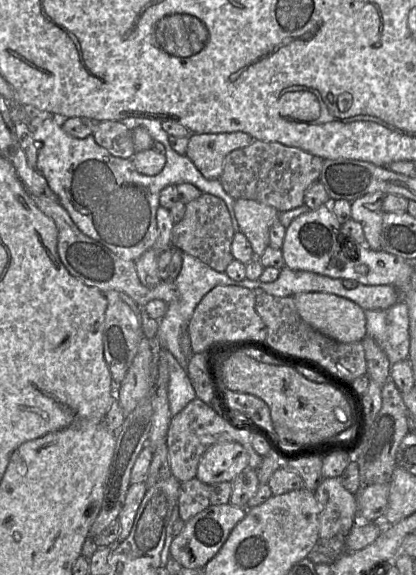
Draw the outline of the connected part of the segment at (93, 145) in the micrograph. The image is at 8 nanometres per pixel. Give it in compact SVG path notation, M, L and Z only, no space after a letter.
M34 114L29 123L38 146L35 169L44 176L49 187L56 194L58 202L67 210L71 219L83 234L101 243L120 258L136 261L154 245L158 238L156 213L160 206L161 191L168 185L181 183L190 183L202 193L208 193L222 199L228 207L234 231L240 232L233 208L236 199L225 192L219 179L206 179L186 155L179 155L172 149L169 143L169 135L162 128L162 121L131 116L122 119L121 122L132 131L137 127L146 128L154 141L163 144L166 163L159 174L150 176L139 173L132 163L132 157L123 159L113 156L105 148L99 146L92 135L85 138L75 138L69 135L62 128L61 120L53 115Z

